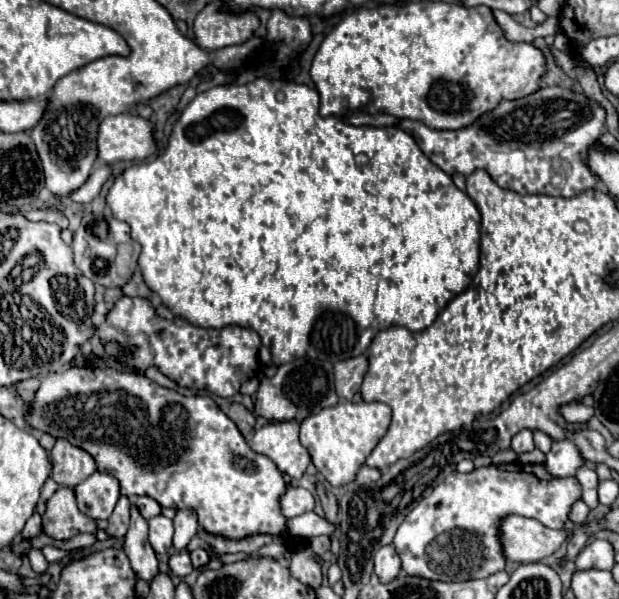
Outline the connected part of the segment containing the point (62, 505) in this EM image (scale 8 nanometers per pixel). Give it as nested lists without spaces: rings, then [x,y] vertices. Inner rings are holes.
[[[60,487],[46,503],[42,531],[58,541],[68,541],[78,533],[96,533],[98,525],[76,507],[76,495],[70,487]]]

